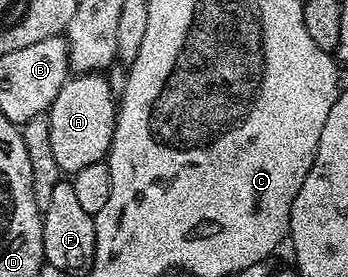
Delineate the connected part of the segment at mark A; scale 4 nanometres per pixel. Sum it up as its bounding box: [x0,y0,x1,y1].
[47,73,118,175]

